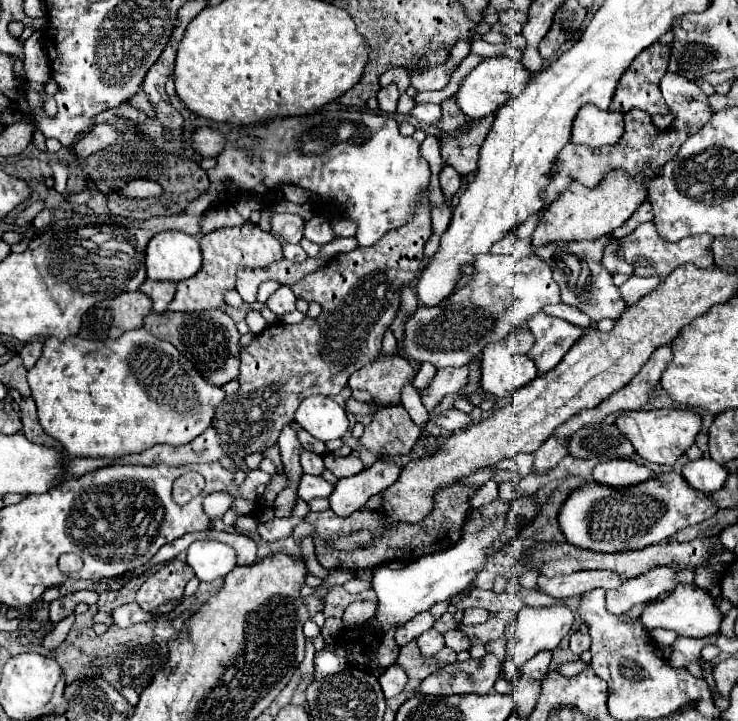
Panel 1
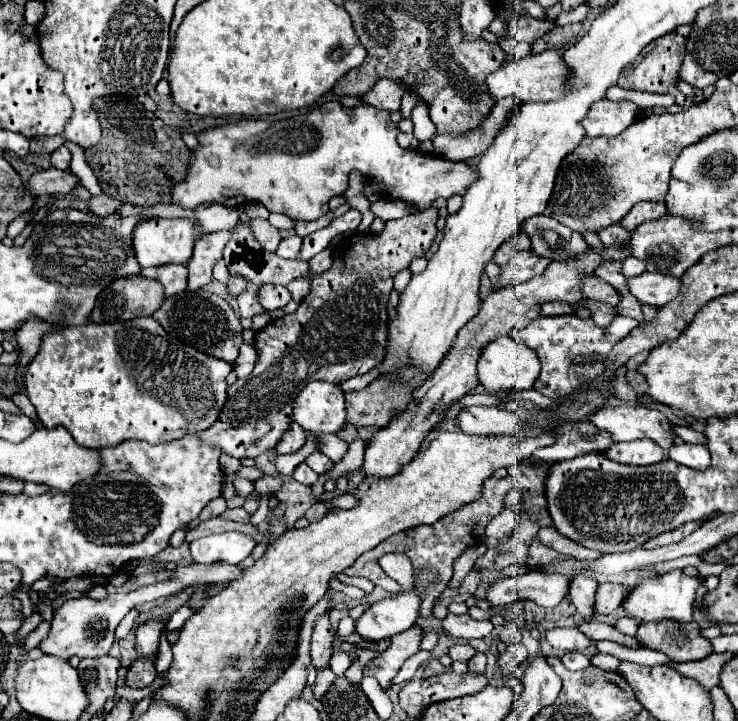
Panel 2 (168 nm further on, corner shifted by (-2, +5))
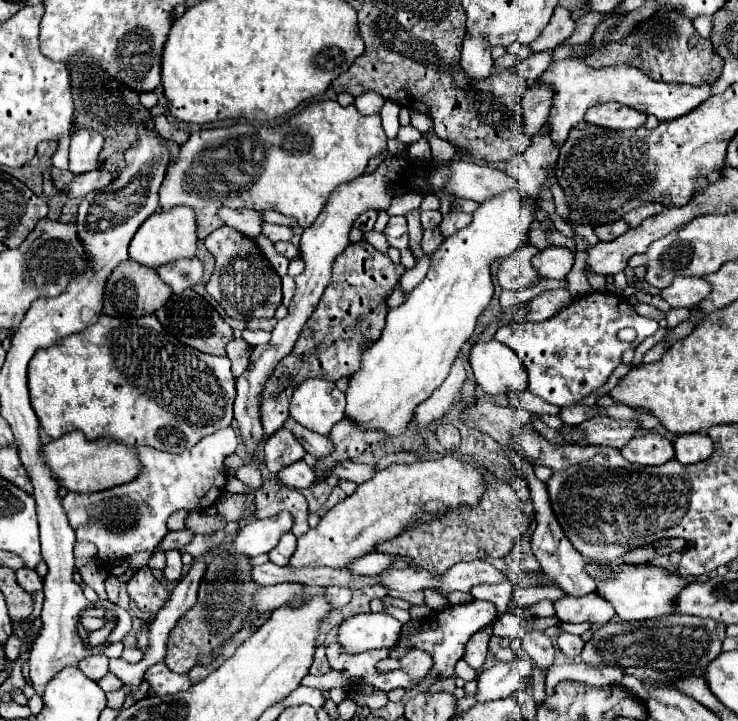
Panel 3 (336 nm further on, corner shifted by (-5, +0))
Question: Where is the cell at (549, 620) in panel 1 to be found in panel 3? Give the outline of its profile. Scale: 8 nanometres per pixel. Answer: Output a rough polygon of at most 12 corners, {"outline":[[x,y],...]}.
{"outline":[[498,663],[476,679],[476,701],[516,693],[532,663]]}

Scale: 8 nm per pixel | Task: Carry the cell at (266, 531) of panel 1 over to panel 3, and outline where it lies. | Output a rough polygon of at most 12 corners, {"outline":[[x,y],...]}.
{"outline":[[192,511],[186,517],[186,529],[192,535],[222,529],[226,523],[218,515]]}

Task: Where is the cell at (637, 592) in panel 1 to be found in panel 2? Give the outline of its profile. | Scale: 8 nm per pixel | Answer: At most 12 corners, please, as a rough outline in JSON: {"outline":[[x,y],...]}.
{"outline":[[599,584],[595,614],[615,612],[631,586]]}

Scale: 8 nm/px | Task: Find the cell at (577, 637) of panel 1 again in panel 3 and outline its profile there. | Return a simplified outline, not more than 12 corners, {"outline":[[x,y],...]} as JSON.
{"outline":[[562,631],[558,647],[566,657],[578,657],[584,641]]}

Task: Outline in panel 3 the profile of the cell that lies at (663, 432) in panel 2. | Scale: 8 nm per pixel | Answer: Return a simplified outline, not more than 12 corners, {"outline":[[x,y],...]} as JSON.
{"outline":[[594,417],[574,429],[584,443],[620,449],[640,425]]}

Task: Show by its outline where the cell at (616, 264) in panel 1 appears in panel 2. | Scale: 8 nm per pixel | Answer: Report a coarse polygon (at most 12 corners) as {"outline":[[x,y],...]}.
{"outline":[[619,224],[597,234],[607,248],[629,248],[631,234]]}

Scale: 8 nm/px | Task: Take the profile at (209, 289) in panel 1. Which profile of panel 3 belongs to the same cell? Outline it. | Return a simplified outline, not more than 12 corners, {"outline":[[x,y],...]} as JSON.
{"outline":[[264,225],[270,241],[290,241],[294,233],[284,225]]}

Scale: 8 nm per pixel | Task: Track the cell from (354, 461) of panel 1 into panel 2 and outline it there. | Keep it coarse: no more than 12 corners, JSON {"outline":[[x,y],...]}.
{"outline":[[335,434],[317,436],[319,450],[331,462],[341,462],[347,446]]}

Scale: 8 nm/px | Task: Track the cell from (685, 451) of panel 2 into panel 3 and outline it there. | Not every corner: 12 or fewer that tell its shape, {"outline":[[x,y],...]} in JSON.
{"outline":[[684,433],[674,441],[676,459],[690,465],[714,451],[704,433]]}

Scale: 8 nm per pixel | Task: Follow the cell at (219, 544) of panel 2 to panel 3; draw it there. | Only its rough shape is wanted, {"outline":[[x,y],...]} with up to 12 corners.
{"outline":[[286,511],[244,525],[234,555],[270,553],[292,529]]}

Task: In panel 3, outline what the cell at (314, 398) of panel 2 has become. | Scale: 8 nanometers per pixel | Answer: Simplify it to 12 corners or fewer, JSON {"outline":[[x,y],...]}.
{"outline":[[306,379],[290,415],[328,435],[344,419],[346,397],[332,381]]}

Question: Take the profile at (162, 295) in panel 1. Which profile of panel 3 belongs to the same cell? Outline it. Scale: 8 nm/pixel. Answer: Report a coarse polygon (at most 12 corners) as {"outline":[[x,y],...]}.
{"outline":[[198,257],[178,259],[158,267],[158,275],[182,293],[202,279]]}

